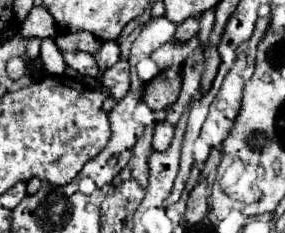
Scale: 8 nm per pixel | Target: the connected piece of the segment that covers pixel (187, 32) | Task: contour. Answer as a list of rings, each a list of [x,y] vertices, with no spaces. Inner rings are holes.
[[[189,18],[189,20],[185,20],[183,24],[179,24],[179,28],[177,28],[177,32],[175,32],[175,40],[177,42],[187,42],[187,40],[191,40],[195,34],[199,32],[199,20],[197,18]]]

